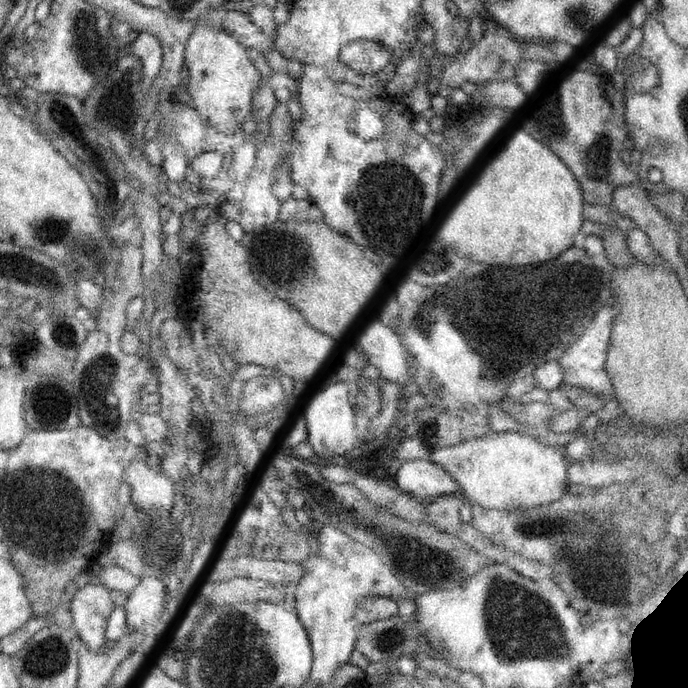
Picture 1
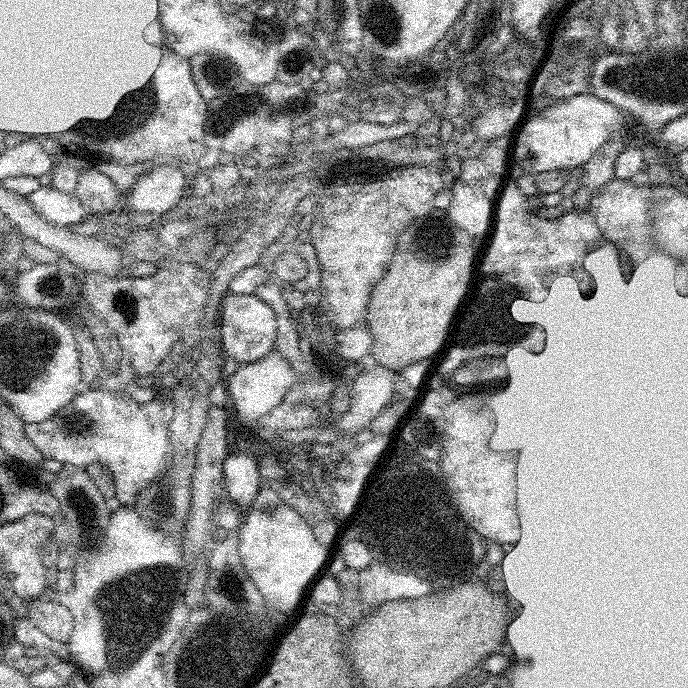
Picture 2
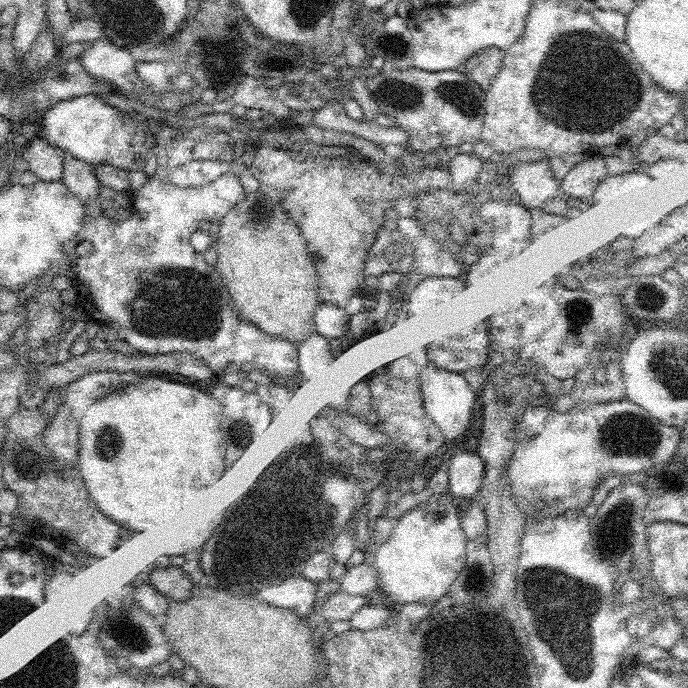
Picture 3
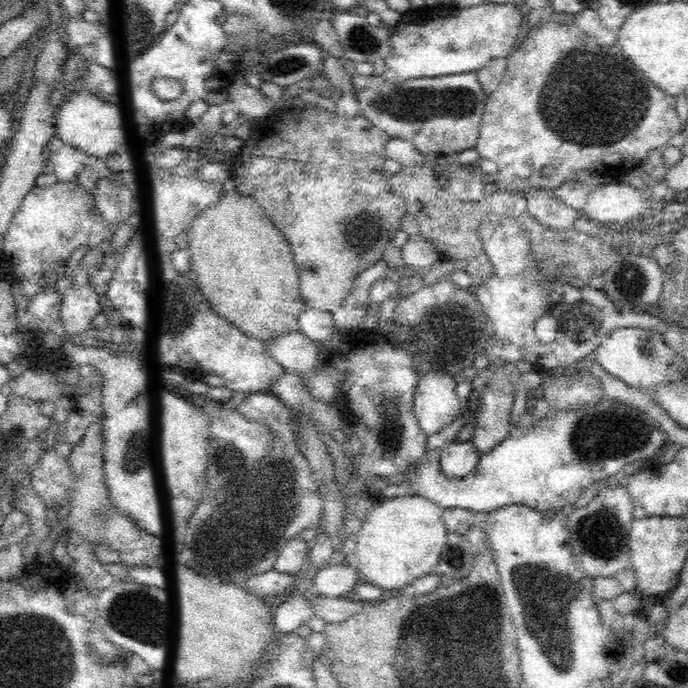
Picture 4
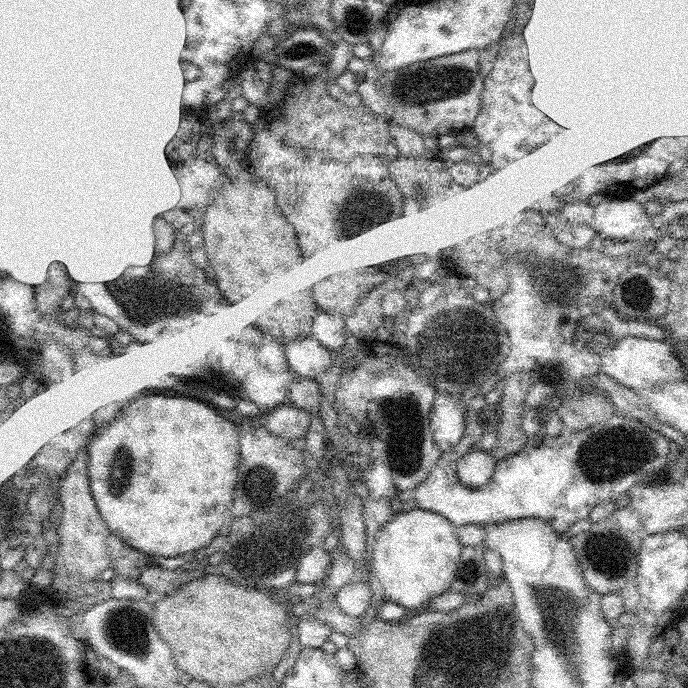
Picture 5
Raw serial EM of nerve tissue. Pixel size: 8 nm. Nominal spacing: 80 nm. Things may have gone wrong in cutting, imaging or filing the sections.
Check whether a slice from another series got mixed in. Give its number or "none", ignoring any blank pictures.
none

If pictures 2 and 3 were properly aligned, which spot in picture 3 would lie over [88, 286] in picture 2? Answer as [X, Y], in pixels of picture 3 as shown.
[615, 298]

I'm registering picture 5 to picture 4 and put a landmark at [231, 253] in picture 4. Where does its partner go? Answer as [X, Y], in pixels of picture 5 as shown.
[248, 246]

